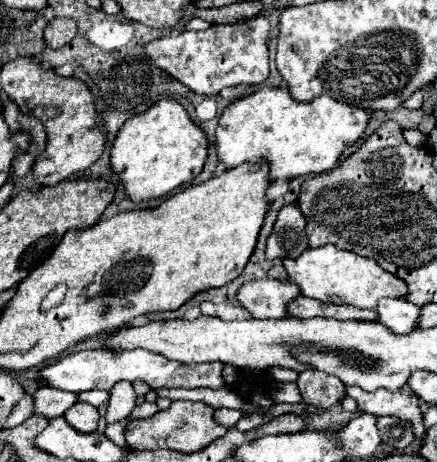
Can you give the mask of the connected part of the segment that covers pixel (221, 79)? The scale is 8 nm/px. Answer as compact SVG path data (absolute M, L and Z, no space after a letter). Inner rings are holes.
M254 16L248 20L240 20L236 24L212 24L208 30L202 32L190 32L184 30L180 34L168 34L158 40L152 40L146 44L146 52L150 58L166 70L172 78L186 84L196 94L218 94L222 88L238 86L238 84L262 84L268 78L268 66L270 66L270 54L268 54L268 34L270 34L270 22L262 16Z

